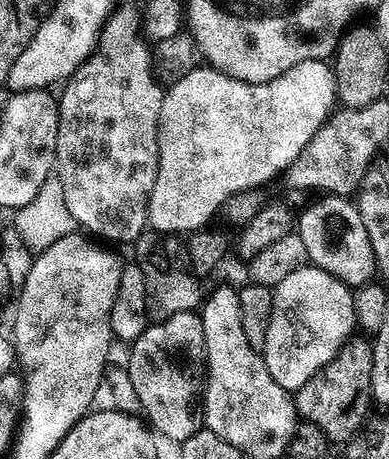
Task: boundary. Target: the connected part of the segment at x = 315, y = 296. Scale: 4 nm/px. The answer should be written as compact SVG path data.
M306 263L299 271L291 271L291 275L287 275L287 279L273 289L271 323L267 323L267 343L263 354L267 371L271 371L271 379L275 379L279 387L290 391L303 387L307 379L314 377L334 357L341 344L354 336L356 329L353 289L350 286L312 263Z

